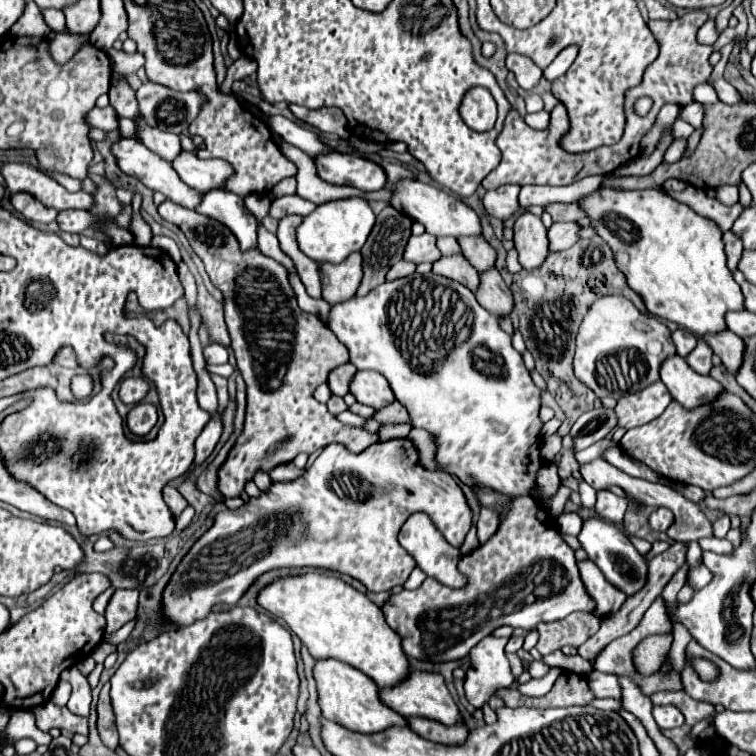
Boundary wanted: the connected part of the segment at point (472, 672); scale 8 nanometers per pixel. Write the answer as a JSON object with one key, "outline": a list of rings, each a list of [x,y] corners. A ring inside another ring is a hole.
{"outline":[[[489,635],[469,653],[469,669],[465,675],[465,695],[473,707],[483,707],[499,689],[499,683],[513,683],[515,677],[505,655],[509,638]]]}

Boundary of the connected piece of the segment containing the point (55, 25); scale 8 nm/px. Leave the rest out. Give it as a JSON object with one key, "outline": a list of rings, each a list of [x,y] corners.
{"outline":[[[45,9],[45,11],[43,11],[43,17],[45,17],[45,23],[51,27],[51,31],[63,33],[63,31],[67,29],[63,11],[57,11],[57,9]]]}

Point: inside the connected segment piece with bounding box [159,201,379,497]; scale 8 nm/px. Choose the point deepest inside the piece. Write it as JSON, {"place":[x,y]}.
{"place":[284,354]}

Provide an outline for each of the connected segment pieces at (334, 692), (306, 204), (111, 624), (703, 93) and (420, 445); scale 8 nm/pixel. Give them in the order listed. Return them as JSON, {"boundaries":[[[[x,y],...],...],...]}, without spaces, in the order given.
{"boundaries":[[[[335,659],[317,661],[313,671],[315,671],[315,679],[317,679],[319,705],[321,705],[325,719],[337,721],[345,729],[353,729],[355,733],[381,733],[381,731],[389,729],[391,725],[409,727],[409,721],[405,717],[401,717],[397,711],[385,707],[375,681],[369,679],[365,673],[361,673],[341,661],[335,661]]],[[[285,195],[285,197],[273,199],[271,209],[269,209],[269,215],[273,219],[281,219],[281,217],[291,215],[291,213],[297,213],[297,215],[303,215],[305,217],[313,209],[315,209],[315,205],[311,201],[305,201],[303,197],[299,197],[299,195]]],[[[117,589],[115,591],[115,595],[111,597],[107,611],[105,611],[105,619],[107,619],[105,635],[115,633],[117,629],[121,629],[127,621],[131,621],[135,617],[137,599],[139,599],[137,589]]],[[[703,83],[703,85],[699,85],[697,89],[695,89],[695,101],[699,101],[699,103],[703,103],[703,105],[711,105],[711,103],[717,103],[719,101],[719,97],[717,97],[717,93],[715,93],[715,89],[711,87],[711,83]]],[[[411,429],[409,439],[415,443],[415,447],[419,451],[421,465],[431,471],[439,471],[441,467],[437,467],[437,461],[435,461],[435,447],[437,447],[435,437],[429,435],[429,431],[425,431],[425,429]]]]}

